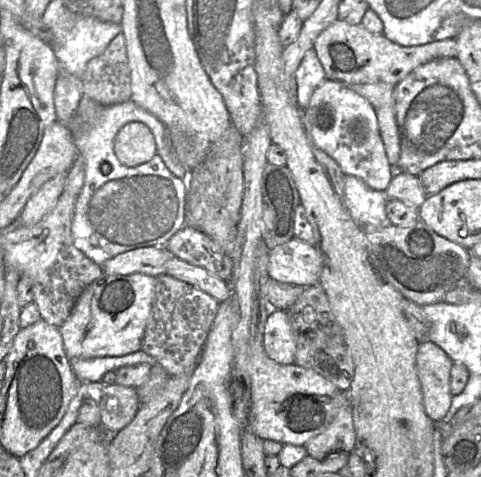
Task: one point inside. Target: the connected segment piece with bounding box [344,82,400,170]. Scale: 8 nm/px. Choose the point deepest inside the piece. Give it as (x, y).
(380, 94)

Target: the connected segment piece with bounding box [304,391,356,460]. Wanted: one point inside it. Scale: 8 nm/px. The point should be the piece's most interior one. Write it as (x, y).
(339, 436)

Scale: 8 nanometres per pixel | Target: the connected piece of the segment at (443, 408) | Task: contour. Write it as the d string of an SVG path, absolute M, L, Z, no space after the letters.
M419 341L416 371L421 384L423 406L432 422L440 421L447 413L452 399L450 369L453 361L431 341Z

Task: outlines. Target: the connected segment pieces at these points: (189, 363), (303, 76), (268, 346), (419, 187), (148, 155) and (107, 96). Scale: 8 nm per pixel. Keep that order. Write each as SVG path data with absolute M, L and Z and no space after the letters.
M161 275L157 280L140 350L153 357L170 376L179 376L194 369L219 303L210 295L169 275Z
M311 48L304 54L295 72L296 103L300 109L308 106L312 94L325 79L324 69Z
M270 308L262 343L266 355L275 363L294 363L296 343L285 310Z
M405 172L394 174L385 194L417 209L428 197L419 177Z
M139 122L122 126L114 138L114 153L126 167L148 162L156 152L153 134L147 126Z
M121 32L103 53L88 62L80 82L83 95L103 106L130 100L130 69L125 38Z

